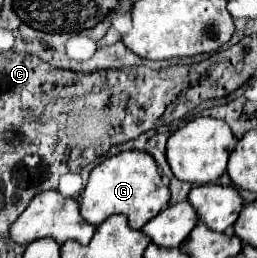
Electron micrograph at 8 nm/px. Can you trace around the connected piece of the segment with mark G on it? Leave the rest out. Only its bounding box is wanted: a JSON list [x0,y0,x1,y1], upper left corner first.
[80,150,170,230]

